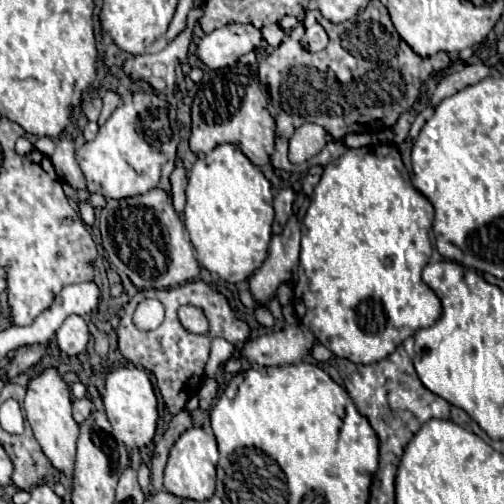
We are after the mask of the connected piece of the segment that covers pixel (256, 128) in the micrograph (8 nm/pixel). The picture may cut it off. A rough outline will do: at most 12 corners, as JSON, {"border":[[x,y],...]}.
{"border":[[218,72],[192,104],[192,152],[230,142],[264,166],[276,122],[256,80]]}

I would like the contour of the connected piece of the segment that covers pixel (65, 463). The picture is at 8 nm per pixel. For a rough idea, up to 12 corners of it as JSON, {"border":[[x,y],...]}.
{"border":[[56,368],[28,382],[26,418],[46,458],[72,478],[78,424]]}

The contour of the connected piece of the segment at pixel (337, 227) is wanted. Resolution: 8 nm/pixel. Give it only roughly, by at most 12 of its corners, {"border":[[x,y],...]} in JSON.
{"border":[[396,146],[324,166],[294,310],[354,364],[442,304]]}

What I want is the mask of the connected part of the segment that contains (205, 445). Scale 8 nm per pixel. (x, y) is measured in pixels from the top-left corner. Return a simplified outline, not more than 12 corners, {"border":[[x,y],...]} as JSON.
{"border":[[192,426],[170,450],[164,490],[200,502],[215,493],[218,445]]}

